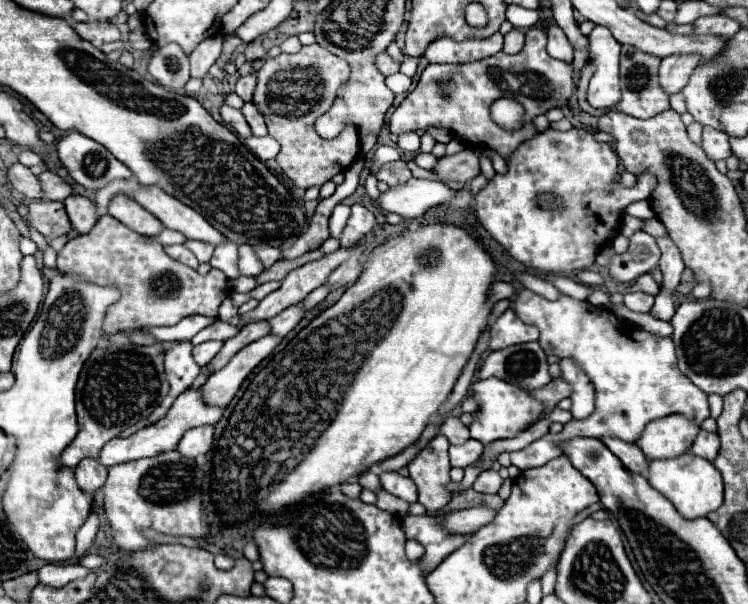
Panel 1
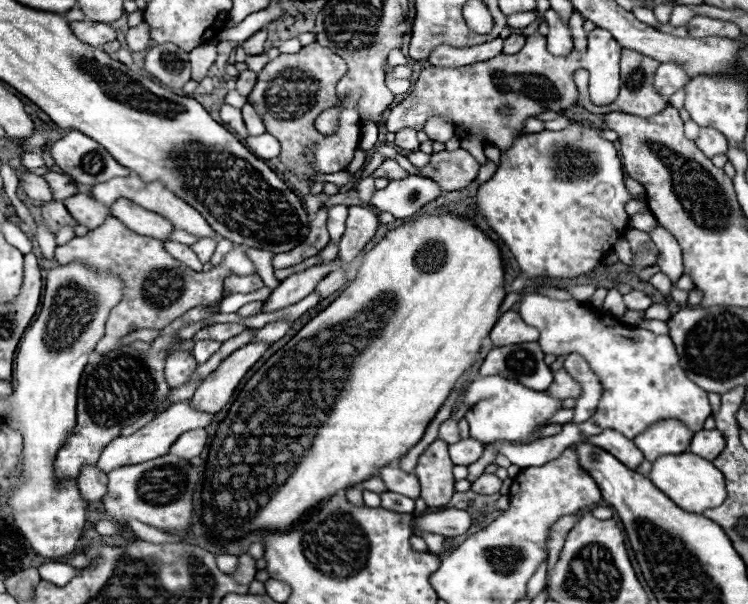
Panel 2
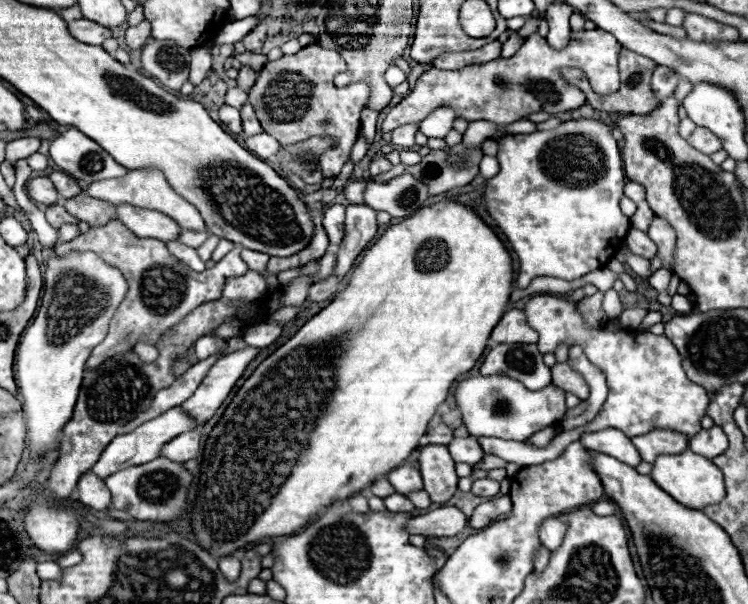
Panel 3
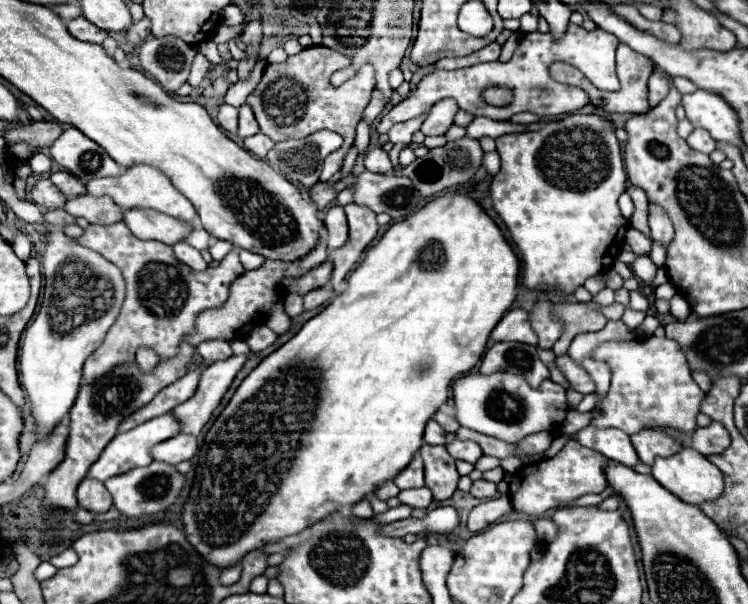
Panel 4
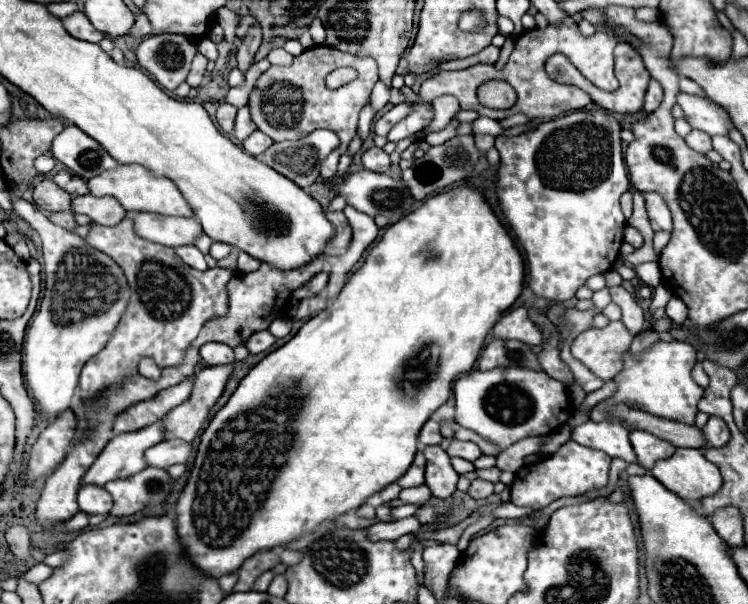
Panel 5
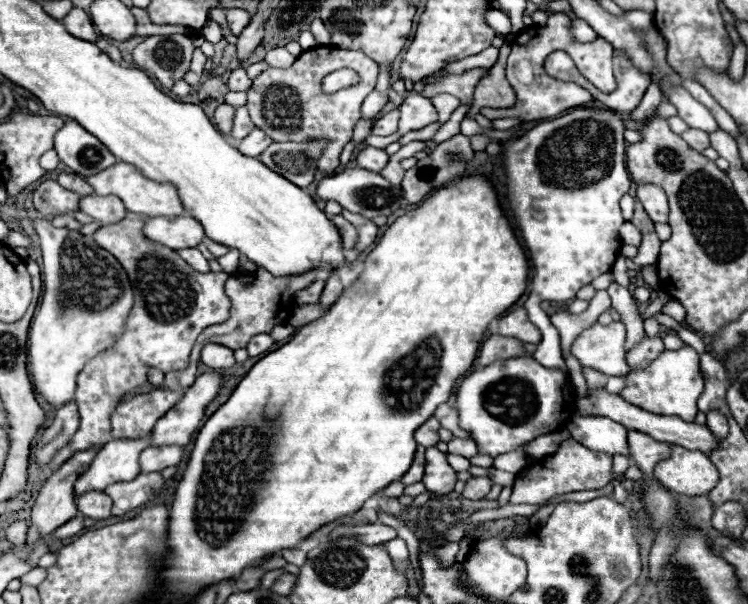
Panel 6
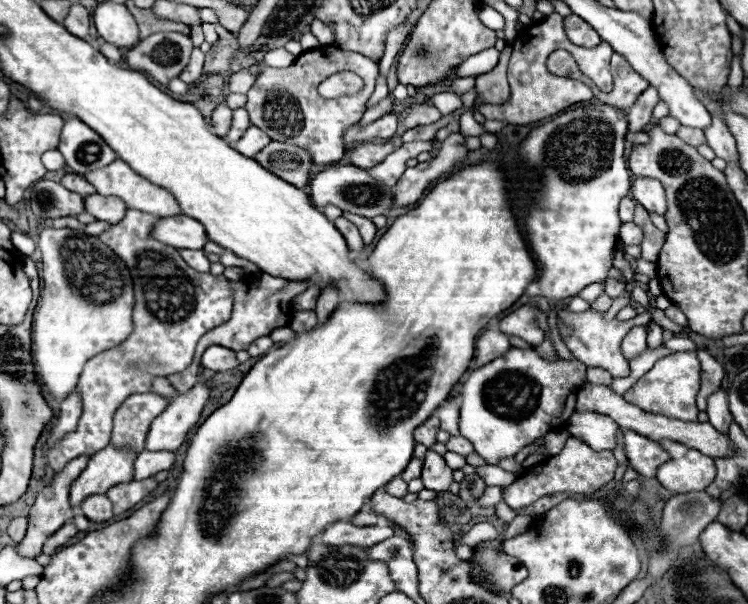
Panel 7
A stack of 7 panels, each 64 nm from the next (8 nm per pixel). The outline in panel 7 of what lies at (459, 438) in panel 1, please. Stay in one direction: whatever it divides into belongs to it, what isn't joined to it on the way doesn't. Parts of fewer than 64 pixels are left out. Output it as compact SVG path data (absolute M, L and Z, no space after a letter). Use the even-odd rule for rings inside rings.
M430 416L422 426L418 426L414 430L414 440L418 444L424 444L424 446L432 446L436 442L436 432L440 430L440 420L436 416Z

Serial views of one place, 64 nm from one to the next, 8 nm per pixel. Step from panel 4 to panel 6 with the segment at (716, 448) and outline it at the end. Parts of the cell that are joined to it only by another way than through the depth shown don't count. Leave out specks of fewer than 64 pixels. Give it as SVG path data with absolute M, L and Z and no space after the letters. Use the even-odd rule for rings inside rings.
M720 410L708 412L708 422L706 424L718 440L724 440L728 436L728 422L726 422L726 416Z

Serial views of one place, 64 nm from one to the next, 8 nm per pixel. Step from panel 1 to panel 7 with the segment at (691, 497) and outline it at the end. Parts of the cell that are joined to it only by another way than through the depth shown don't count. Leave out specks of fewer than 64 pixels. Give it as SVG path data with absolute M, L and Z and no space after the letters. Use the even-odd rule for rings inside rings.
M660 440L660 446L670 456L670 460L664 462L656 472L656 478L664 488L678 494L698 492L706 490L708 484L714 480L716 468L712 458L676 440Z

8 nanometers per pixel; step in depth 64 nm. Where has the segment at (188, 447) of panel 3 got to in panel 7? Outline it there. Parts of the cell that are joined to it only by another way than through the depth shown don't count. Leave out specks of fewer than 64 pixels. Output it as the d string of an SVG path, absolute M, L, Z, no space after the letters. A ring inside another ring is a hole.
M140 452L134 460L134 476L132 480L150 478L162 470L168 470L174 464L174 452Z

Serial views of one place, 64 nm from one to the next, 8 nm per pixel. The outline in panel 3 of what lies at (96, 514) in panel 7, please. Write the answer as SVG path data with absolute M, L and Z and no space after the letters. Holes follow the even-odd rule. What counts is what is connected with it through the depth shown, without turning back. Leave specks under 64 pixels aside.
M86 472L80 482L78 482L78 502L82 502L84 506L92 508L92 510L108 510L110 504L110 492L104 484L102 478L98 478L92 472Z

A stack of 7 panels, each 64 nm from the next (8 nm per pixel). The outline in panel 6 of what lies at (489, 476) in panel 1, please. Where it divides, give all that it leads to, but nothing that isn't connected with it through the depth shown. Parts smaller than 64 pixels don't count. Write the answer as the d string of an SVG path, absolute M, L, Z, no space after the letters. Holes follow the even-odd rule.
M474 476L474 478L470 478L470 480L466 482L466 488L464 488L462 496L468 498L468 500L482 500L482 498L488 494L490 486L492 486L492 484L490 484L488 478Z

